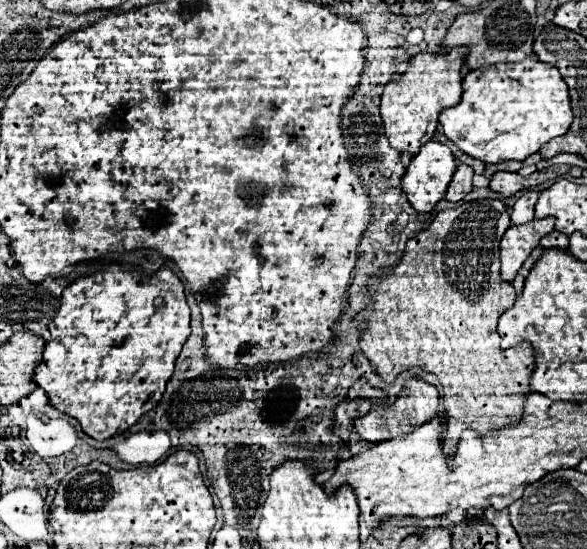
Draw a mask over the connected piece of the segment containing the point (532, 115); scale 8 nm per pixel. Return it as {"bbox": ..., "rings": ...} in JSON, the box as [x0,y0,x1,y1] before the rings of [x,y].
{"bbox":[439,56,571,164],"rings":[[[531,56],[523,62],[471,70],[463,78],[461,102],[455,108],[445,108],[439,116],[443,134],[465,154],[485,164],[525,160],[545,142],[563,136],[571,122],[569,88],[559,70]]]}

